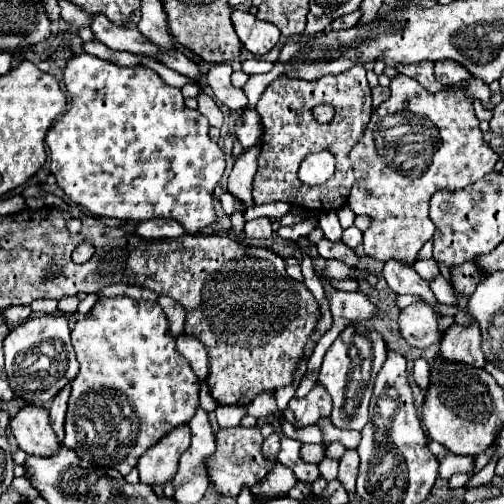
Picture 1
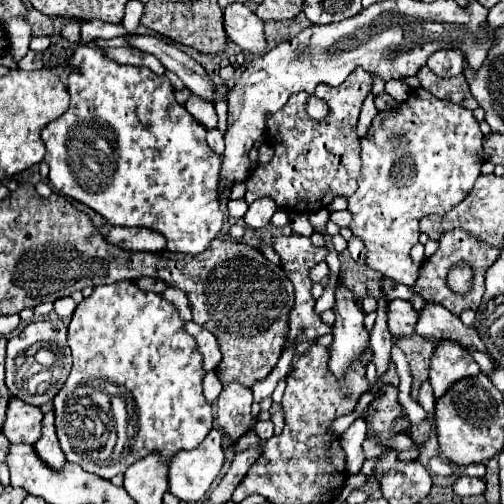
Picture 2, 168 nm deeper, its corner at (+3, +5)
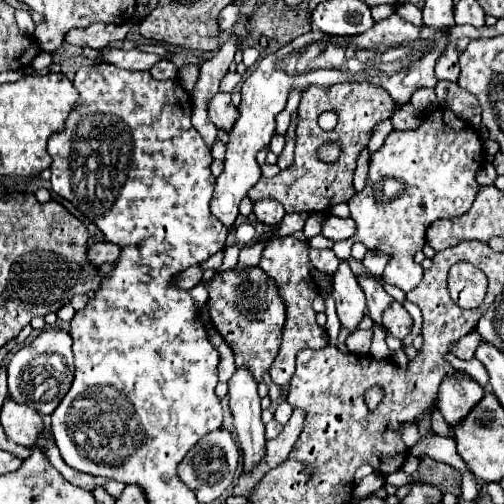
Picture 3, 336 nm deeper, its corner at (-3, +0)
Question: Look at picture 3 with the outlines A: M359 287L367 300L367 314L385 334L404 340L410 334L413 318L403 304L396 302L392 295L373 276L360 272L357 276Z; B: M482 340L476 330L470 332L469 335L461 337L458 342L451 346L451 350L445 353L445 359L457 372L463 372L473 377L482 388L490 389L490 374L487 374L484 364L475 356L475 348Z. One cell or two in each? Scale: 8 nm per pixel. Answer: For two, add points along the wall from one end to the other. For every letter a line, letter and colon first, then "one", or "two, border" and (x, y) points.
A: two, border (394, 300), (381, 314), (382, 325), (388, 332)
B: two, border (450, 352), (463, 360), (468, 360), (475, 356)

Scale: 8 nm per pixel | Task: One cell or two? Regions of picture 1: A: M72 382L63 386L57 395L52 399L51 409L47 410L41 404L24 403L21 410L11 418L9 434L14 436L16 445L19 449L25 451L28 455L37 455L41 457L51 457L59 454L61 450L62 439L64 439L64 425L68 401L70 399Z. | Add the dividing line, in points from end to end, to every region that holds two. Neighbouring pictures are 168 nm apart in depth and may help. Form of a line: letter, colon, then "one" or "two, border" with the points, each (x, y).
A: two, border (49, 410), (48, 414), (52, 430), (61, 442)

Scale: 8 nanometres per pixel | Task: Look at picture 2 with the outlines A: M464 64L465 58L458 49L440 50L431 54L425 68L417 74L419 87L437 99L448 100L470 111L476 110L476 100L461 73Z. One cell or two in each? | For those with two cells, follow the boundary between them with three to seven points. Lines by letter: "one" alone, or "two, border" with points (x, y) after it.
A: two, border (427, 65), (433, 73), (440, 77), (449, 77), (460, 73)

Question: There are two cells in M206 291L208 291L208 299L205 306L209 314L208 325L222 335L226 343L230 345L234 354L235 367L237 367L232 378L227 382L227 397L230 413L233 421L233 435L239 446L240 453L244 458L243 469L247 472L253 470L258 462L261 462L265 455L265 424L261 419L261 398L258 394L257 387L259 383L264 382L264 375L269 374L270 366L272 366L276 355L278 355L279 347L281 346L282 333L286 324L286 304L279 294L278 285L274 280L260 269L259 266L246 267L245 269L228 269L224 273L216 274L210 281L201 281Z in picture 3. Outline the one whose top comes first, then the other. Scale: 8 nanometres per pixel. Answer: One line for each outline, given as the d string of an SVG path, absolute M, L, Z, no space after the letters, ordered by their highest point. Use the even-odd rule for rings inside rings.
M259 266L246 267L245 269L228 269L224 273L216 271L210 281L201 281L201 284L208 291L208 299L205 303L209 314L208 325L213 326L226 340L226 343L230 345L234 354L235 367L246 367L252 373L256 383L264 382L264 375L269 374L270 366L272 366L276 355L278 355L283 328L286 324L286 304L280 297L278 285Z
M246 367L237 368L232 378L227 382L227 397L233 421L233 435L244 458L243 469L247 472L253 470L265 455L265 424L261 419L261 398L258 394L259 383L254 381L252 373Z

